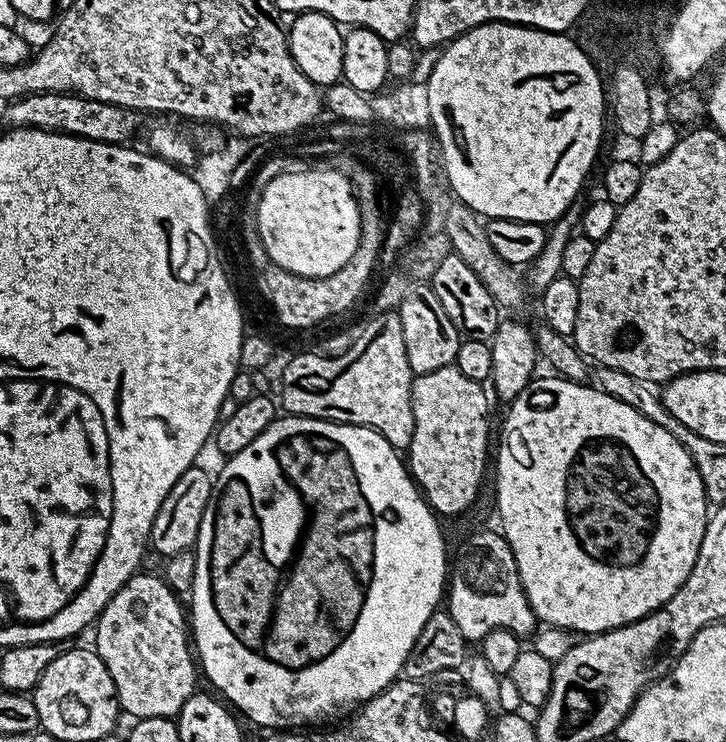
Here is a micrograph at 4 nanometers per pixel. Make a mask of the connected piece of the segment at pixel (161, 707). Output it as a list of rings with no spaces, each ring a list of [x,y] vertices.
[[[133,575],[128,583],[116,591],[112,601],[95,621],[94,650],[102,658],[106,670],[110,670],[110,678],[114,678],[116,701],[125,713],[129,712],[132,718],[141,720],[159,716],[172,718],[183,710],[184,703],[197,691],[198,664],[190,647],[190,636],[186,631],[186,612],[185,609],[184,612],[180,609],[181,601],[159,575],[140,575]]]

